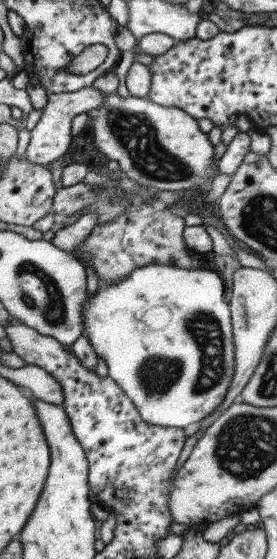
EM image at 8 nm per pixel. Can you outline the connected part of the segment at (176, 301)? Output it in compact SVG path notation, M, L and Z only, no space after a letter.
M147 264L136 267L118 282L105 285L98 281L94 294L87 293L80 314L82 315L82 335L86 336L86 340L95 352L96 357L100 357L105 362L106 375L131 400L133 407L138 411L139 417L145 423L161 427L184 428L203 419L222 402L233 375L234 345L232 344L230 309L228 303L223 300L223 283L217 275L217 271L204 268L180 268L161 264Z

